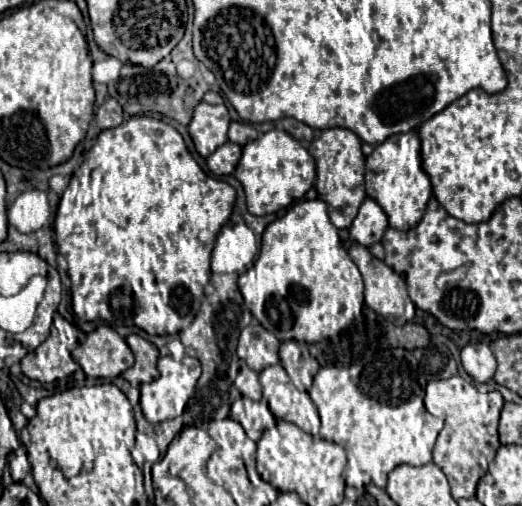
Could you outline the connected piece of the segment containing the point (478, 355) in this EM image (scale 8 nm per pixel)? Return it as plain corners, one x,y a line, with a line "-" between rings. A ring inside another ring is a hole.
468,344
462,348
462,366
476,382
488,384
496,372
496,358
488,344

